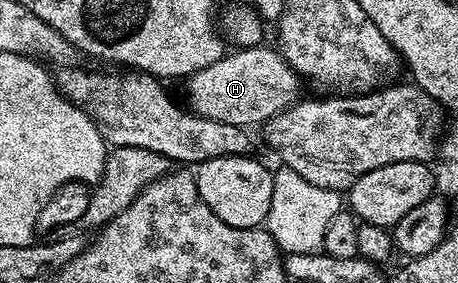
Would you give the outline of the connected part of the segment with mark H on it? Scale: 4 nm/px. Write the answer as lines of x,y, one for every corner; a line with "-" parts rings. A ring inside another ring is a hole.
258,46
240,47
237,52
228,51
213,66
205,66
205,70
197,70
187,81
187,100
192,112
205,118
213,118
217,122
229,122
238,128
247,128
256,124
262,126
286,108
300,99
299,84
301,77
291,69
284,56
279,55
274,47

